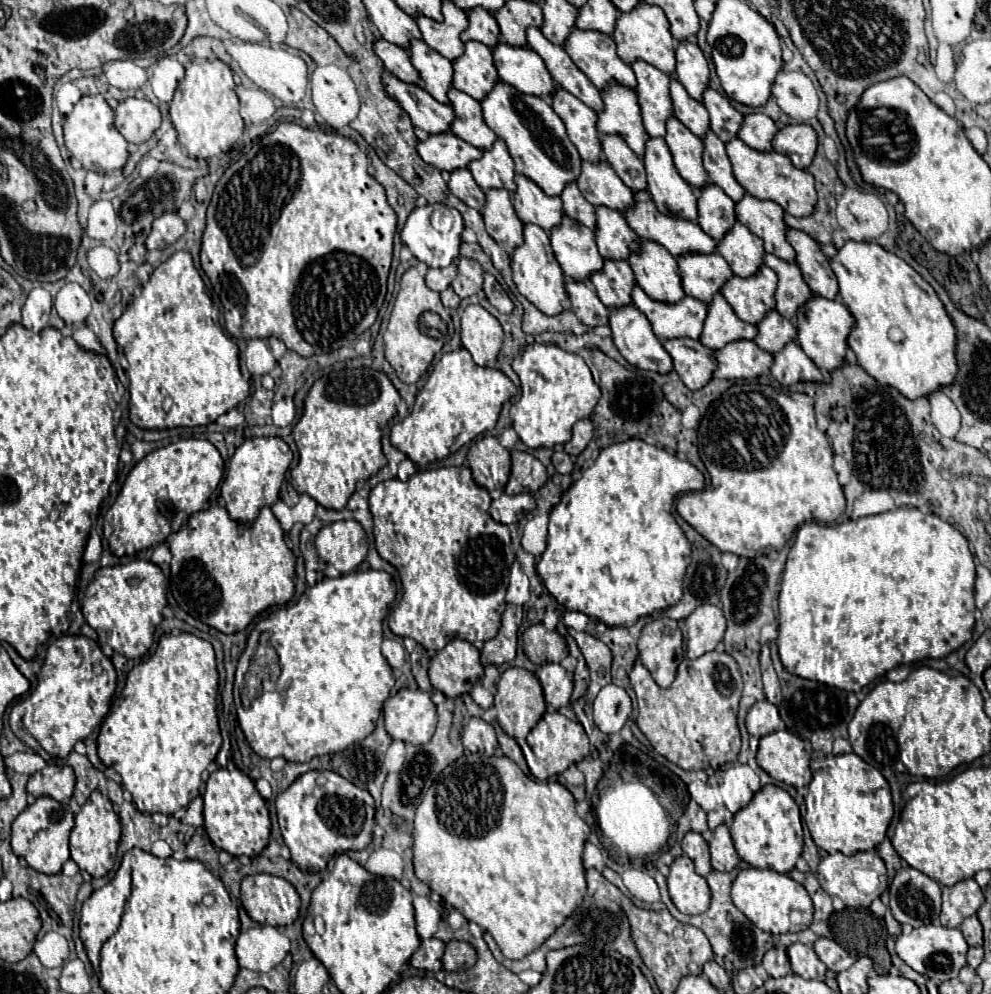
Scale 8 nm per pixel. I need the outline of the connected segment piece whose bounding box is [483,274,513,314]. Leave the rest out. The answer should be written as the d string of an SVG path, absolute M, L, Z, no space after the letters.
M485 274L485 284L483 284L483 290L487 294L487 300L503 314L509 314L513 310L513 302L511 298L507 296L507 292L499 286L499 282L491 276L491 274Z

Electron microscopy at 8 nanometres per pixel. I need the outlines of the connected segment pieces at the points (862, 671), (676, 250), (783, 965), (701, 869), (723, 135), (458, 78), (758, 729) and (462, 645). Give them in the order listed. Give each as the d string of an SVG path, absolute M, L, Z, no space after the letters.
M897 508L875 516L865 516L857 520L843 522L839 526L827 526L817 522L807 522L799 528L795 544L789 550L787 566L781 580L781 592L779 592L779 658L787 672L795 676L803 676L807 680L823 682L827 686L847 690L847 692L859 692L863 686L873 682L875 678L883 676L885 672L901 666L911 664L923 658L945 658L955 648L963 646L967 640L971 640L971 628L975 626L975 602L973 602L973 582L975 582L975 558L969 550L969 542L963 538L959 530L955 530L951 524L943 522L939 516L923 514L915 508Z
M637 192L635 194L635 200L637 200L637 206L627 210L625 212L625 218L629 222L629 226L639 234L639 238L645 238L645 240L651 240L655 244L661 244L663 248L667 248L675 258L677 256L685 256L687 252L703 252L703 254L711 254L715 252L715 240L711 240L711 236L707 236L699 224L695 222L689 222L689 220L681 220L681 218L673 218L673 216L665 216L661 214L655 204L651 202L651 196L649 192Z
M779 946L771 948L763 956L763 968L767 970L767 974L771 978L781 978L781 976L791 974L791 966L789 966L789 958L787 958L785 948L779 948Z
M687 832L681 840L681 848L693 860L693 864L697 868L697 874L707 876L713 870L711 862L709 862L709 848L707 848L707 842L703 840L701 834Z
M707 88L703 94L703 106L709 112L709 120L711 120L711 130L723 140L731 140L731 136L737 138L739 132L739 124L743 122L743 114L737 112L729 100L725 96L721 96L719 92Z
M467 42L465 54L453 62L453 86L475 100L483 100L495 84L499 84L499 74L491 60L491 48L481 42Z
M763 700L759 704L755 704L749 712L747 712L747 718L745 718L745 726L747 726L747 732L755 738L763 738L771 732L775 732L781 724L781 718L779 718L779 712L777 712L777 706Z
M451 640L431 658L429 678L433 688L443 692L447 698L471 692L471 688L483 678L479 650L467 640Z

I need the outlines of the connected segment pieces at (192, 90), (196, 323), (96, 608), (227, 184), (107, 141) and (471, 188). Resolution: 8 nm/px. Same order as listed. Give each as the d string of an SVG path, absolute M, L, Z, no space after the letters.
M193 60L169 106L171 122L179 132L179 142L195 158L211 158L227 152L243 134L245 126L239 116L239 98L235 92L233 72L221 60Z
M187 250L175 252L155 268L143 284L139 298L135 298L115 322L113 336L129 362L129 420L139 428L165 430L177 426L207 426L249 396L249 382L239 370L237 344L223 334L213 302L205 294L205 282Z
M133 560L125 566L99 568L85 590L81 612L97 632L101 646L109 644L115 652L123 652L125 658L139 660L153 644L153 634L163 620L161 610L166 605L166 580L161 568L149 560Z
M281 122L273 132L265 134L263 138L253 144L253 148L235 164L231 164L225 174L219 178L211 204L207 208L207 226L203 232L201 244L201 268L211 280L213 290L221 298L225 328L235 338L269 338L275 336L285 342L285 346L301 356L315 356L339 350L341 346L351 344L357 340L377 318L377 312L385 300L387 290L387 276L391 268L391 254L393 254L393 234L397 230L397 216L393 208L385 200L385 188L367 172L369 160L359 146L339 134L327 134L323 130L303 128L295 122Z
M87 94L83 96L73 112L65 118L63 124L65 132L65 146L73 158L81 162L85 170L93 170L99 174L109 174L113 170L121 170L127 162L127 140L117 132L113 126L113 110L101 94Z
M459 168L455 172L451 172L451 180L449 180L449 190L463 200L467 206L483 212L483 204L485 204L485 192L477 186L477 182L473 180L471 172L467 168Z

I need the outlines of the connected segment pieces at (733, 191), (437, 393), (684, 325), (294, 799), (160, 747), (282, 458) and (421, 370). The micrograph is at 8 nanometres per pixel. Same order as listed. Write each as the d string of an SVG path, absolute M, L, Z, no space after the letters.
M713 132L707 134L703 144L705 144L703 166L709 174L711 184L719 186L733 202L739 202L745 196L745 188L735 180L731 172L731 160L727 160L725 144Z
M465 348L443 354L417 394L411 414L391 428L391 444L407 454L407 458L411 458L417 466L443 460L453 452L453 444L457 452L479 434L493 430L501 406L515 392L517 388L501 370L477 366Z
M639 286L633 288L631 294L635 306L649 318L653 332L659 340L671 338L693 338L699 340L699 332L703 330L703 320L707 318L707 304L697 298L685 296L677 304L663 304L651 300Z
M311 770L301 774L287 790L277 794L277 820L287 848L291 850L291 862L295 862L303 872L321 872L327 862L343 852L363 850L371 844L373 826L375 826L375 802L371 794L363 788L357 788L343 776L331 770Z
M187 632L161 636L153 658L149 658L149 662L137 664L127 674L127 682L125 682L125 688L123 688L121 696L115 700L115 704L111 706L111 712L107 714L107 718L101 724L101 730L99 730L99 736L97 736L97 754L99 754L101 762L107 768L113 768L121 776L123 786L131 792L133 802L139 808L139 812L149 812L149 814L161 812L161 814L169 814L171 816L177 810L181 810L183 806L187 806L195 796L199 796L199 786L203 784L203 772L215 760L215 756L219 752L219 746L221 746L221 734L219 734L219 722L217 722L217 686L219 686L217 680L219 680L219 674L217 674L217 668L215 668L213 646L207 640L201 640L201 638L197 638L193 634L187 634Z
M281 438L245 440L229 460L227 476L221 484L221 498L225 500L225 508L229 516L243 526L251 526L265 506L273 506L277 502L279 490L291 460L293 460L293 454Z
M415 268L407 270L401 278L401 290L397 294L397 300L389 318L389 326L383 334L385 358L397 372L399 380L403 380L405 384L415 384L427 372L433 356L447 342L445 332L449 332L449 324L451 324L451 316L443 308L439 294L425 286L423 276L419 276Z

